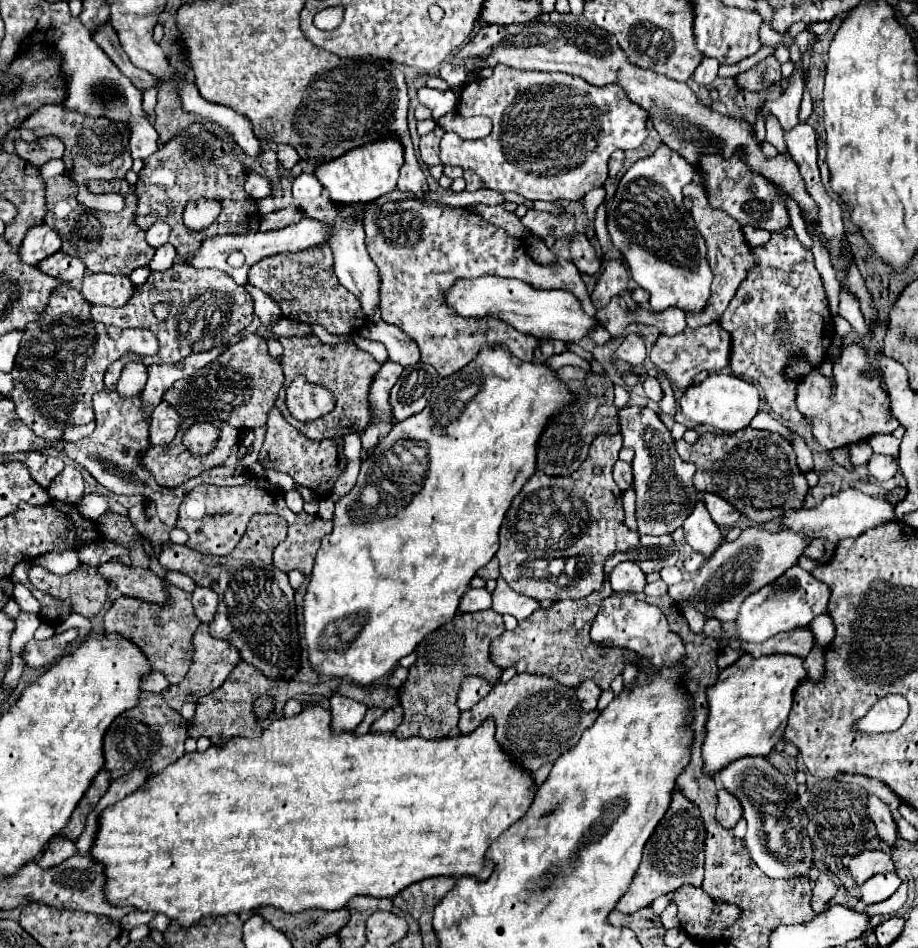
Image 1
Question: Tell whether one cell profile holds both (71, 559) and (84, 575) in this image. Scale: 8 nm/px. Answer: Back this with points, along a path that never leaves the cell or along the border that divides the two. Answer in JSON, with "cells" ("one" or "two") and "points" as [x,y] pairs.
{"cells":"two","points":[[32,565],[41,566],[41,568],[46,568],[47,570],[50,570],[53,574],[63,577],[72,574],[82,564]]}

